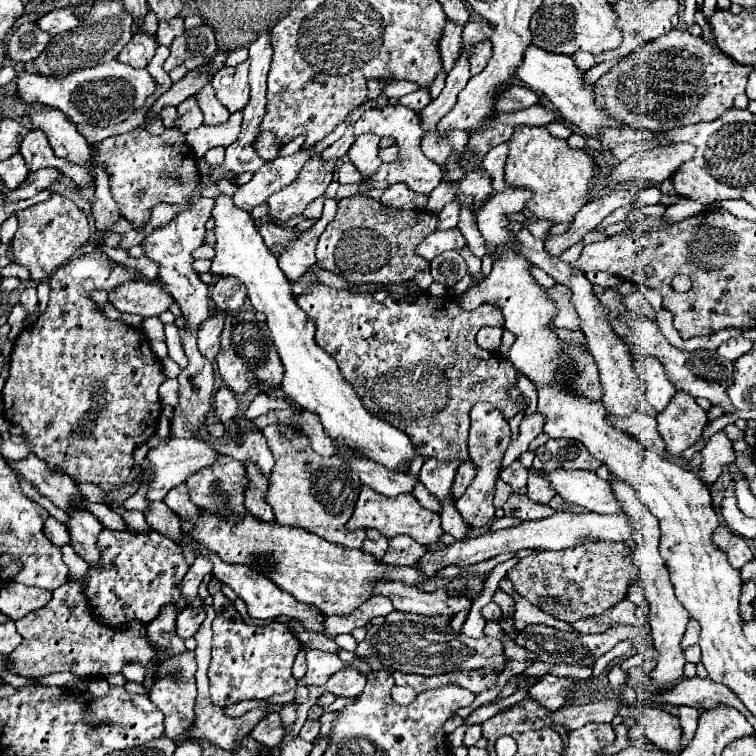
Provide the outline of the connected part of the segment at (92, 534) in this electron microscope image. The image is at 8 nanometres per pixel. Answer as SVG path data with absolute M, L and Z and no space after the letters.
M80 508L70 510L68 516L70 516L68 530L72 534L72 546L76 554L80 554L86 564L100 568L102 550L98 546L98 534L102 532L102 524L92 514Z

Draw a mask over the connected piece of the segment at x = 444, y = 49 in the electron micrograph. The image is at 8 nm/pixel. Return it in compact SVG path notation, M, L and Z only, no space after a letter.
M448 22L448 28L444 30L444 38L440 41L440 53L444 66L444 72L447 74L454 66L454 58L460 50L460 34L462 34L462 24Z

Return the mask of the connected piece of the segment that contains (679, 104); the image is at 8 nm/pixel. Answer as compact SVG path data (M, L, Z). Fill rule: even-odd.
M670 30L668 34L660 36L652 44L636 48L628 58L624 58L608 74L604 74L596 82L596 104L604 106L608 114L620 118L620 122L624 122L626 126L638 130L666 132L672 128L682 128L688 124L720 118L722 112L732 108L734 98L738 94L744 94L748 74L750 74L750 66L742 66L736 60L730 60L726 54L716 52L702 38L696 38L690 32Z

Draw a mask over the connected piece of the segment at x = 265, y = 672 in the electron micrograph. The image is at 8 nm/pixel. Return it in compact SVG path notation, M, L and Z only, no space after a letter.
M210 580L208 592L214 598L216 618L212 622L212 662L208 668L210 698L216 706L230 706L240 700L270 698L272 694L284 694L296 690L298 680L292 676L292 662L300 650L298 638L290 632L288 624L248 624L242 620L234 604L222 594L220 582Z

